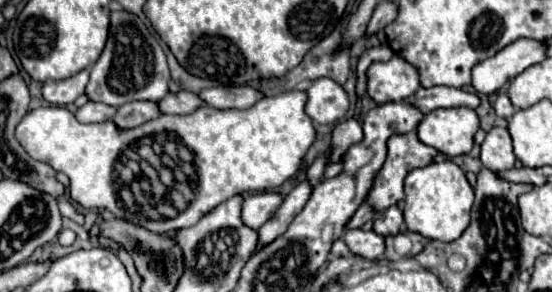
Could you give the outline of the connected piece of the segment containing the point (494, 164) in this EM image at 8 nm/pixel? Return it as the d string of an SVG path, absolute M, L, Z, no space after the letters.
M493 127L481 143L481 161L489 171L507 171L515 165L511 135L503 127Z

